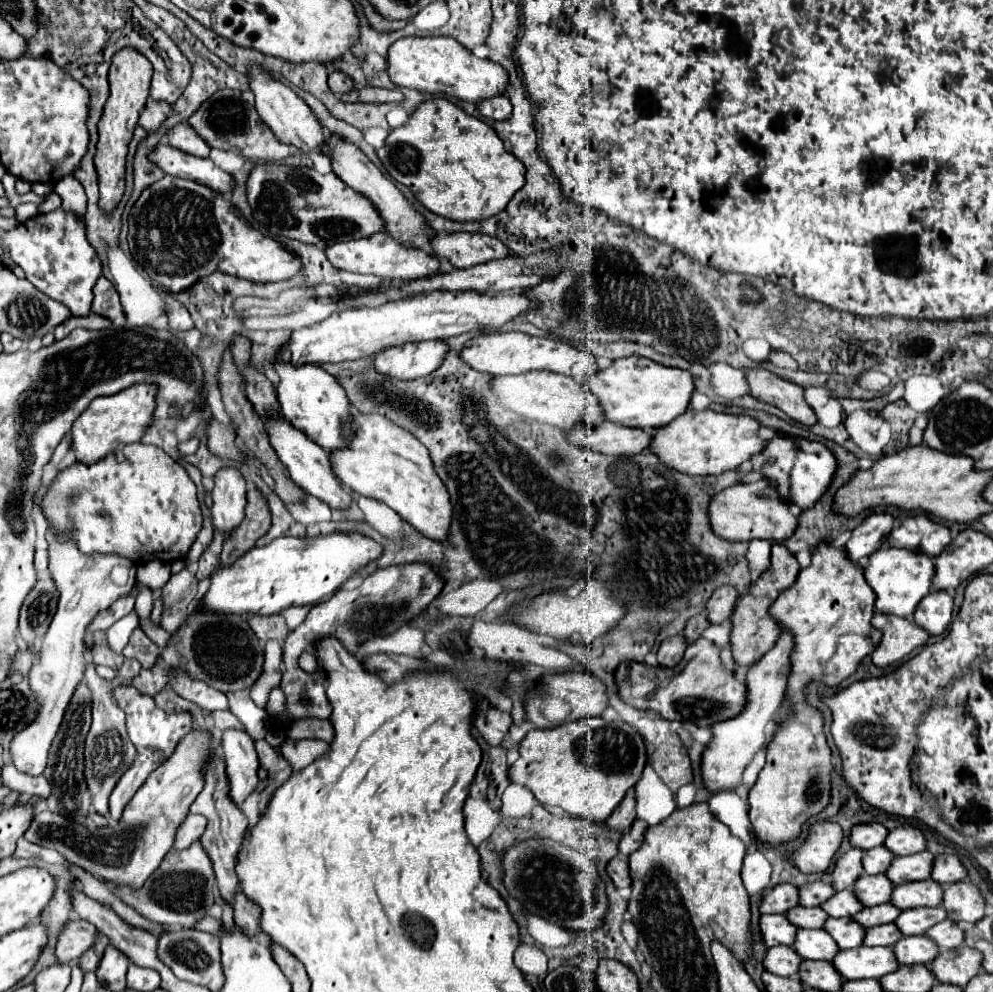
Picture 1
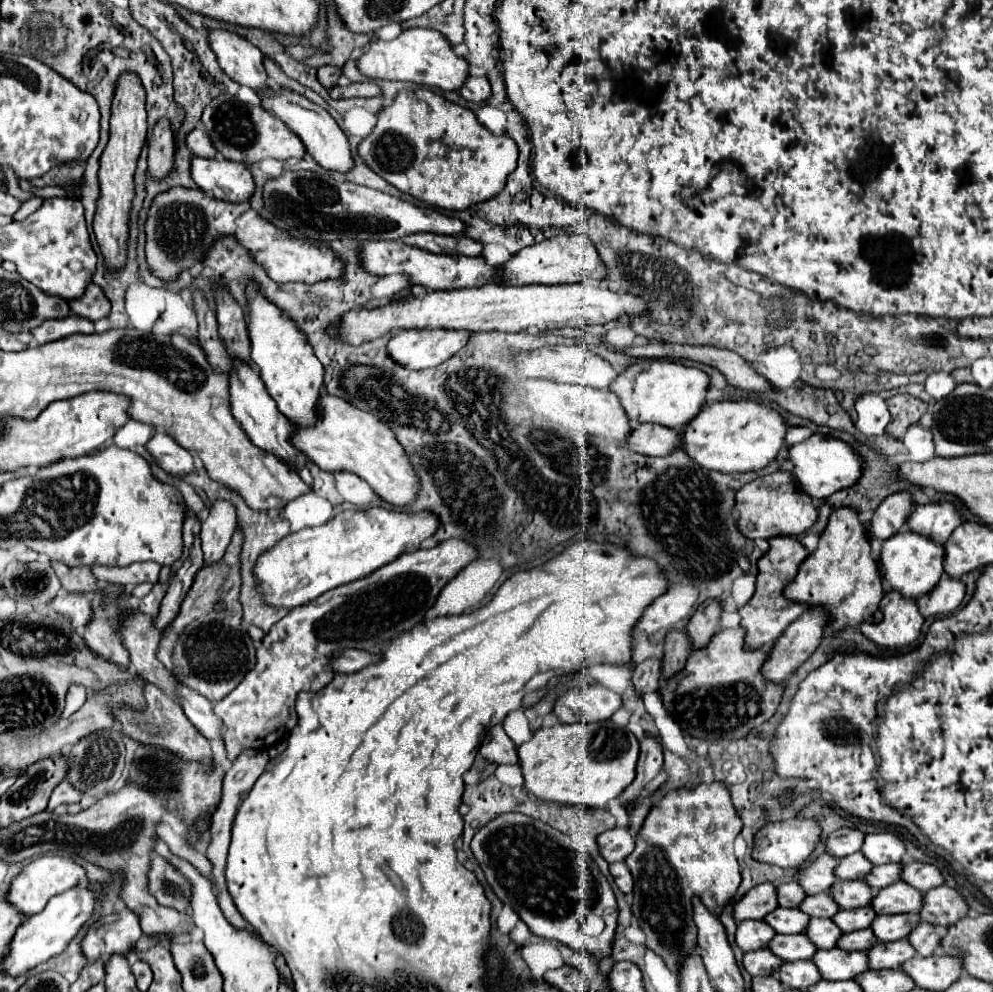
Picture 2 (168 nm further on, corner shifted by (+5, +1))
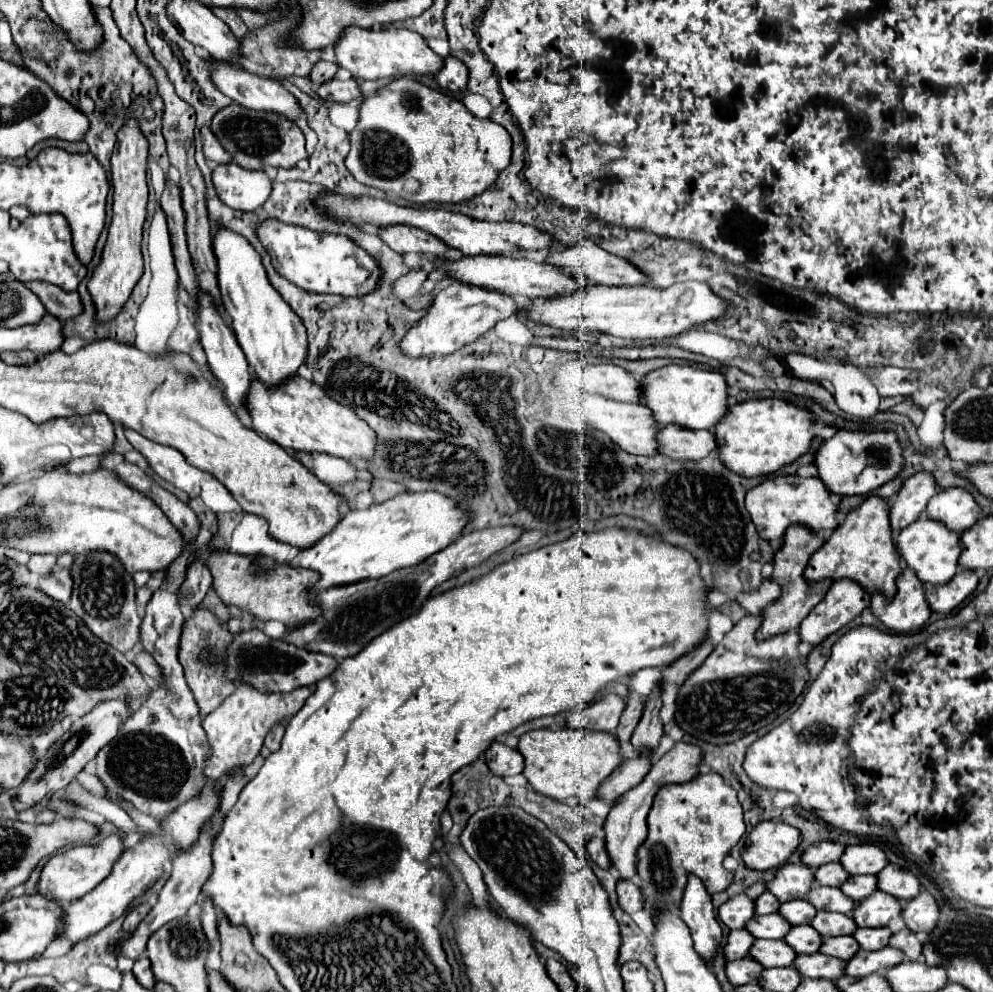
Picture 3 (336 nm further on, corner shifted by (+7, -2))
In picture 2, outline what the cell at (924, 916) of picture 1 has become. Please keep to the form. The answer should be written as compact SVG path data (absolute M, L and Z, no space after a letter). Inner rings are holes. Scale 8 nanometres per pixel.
M902 913L902 915L882 915L876 917L870 925L870 929L874 931L874 935L878 937L878 941L882 943L890 943L890 941L898 941L910 935L910 929L914 929L920 923L918 915L912 913Z

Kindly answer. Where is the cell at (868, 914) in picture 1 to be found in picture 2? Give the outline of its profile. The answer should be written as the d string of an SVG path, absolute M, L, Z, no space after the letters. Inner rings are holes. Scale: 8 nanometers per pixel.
M862 907L862 909L840 909L832 921L842 929L842 933L850 933L850 931L860 931L860 929L868 929L872 919L876 917L874 909L870 907Z

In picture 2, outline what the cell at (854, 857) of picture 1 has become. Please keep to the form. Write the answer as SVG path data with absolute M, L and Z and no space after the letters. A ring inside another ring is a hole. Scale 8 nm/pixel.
M824 853L816 861L810 861L798 869L796 883L804 889L808 895L816 895L822 891L830 891L832 883L836 881L834 877L834 867L838 865L838 859Z

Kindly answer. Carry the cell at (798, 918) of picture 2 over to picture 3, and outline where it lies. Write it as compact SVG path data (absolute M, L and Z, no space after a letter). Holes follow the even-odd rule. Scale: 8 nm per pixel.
M768 914L768 916L754 916L752 920L748 920L746 928L756 938L784 938L792 926L782 916Z

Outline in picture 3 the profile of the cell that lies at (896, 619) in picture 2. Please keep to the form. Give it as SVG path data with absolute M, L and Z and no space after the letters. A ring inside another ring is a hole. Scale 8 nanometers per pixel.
M902 572L896 586L898 590L892 602L884 604L880 596L872 596L868 608L888 630L908 634L928 620L930 608L924 600L924 586L916 580L916 576L912 576L912 572Z

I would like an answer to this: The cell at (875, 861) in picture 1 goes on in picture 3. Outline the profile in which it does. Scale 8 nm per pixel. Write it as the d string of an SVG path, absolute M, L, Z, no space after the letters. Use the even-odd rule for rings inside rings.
M840 862L824 864L816 870L816 880L824 886L842 886L848 878L850 878L850 874Z

